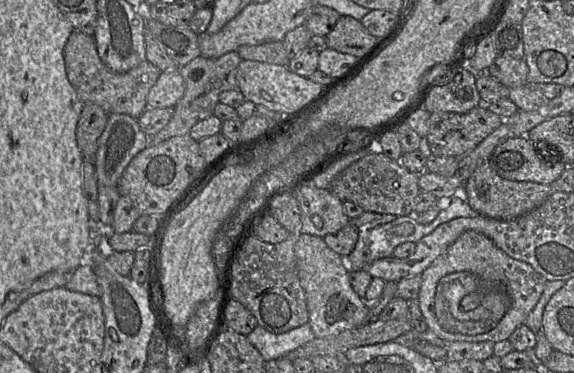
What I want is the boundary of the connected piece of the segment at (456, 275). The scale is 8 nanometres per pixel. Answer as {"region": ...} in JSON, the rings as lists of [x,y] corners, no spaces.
{"region":[[[469,230],[461,234],[421,275],[417,296],[428,329],[448,343],[455,341],[497,343],[508,340],[523,325],[548,282],[530,264],[516,260],[485,235]]]}

